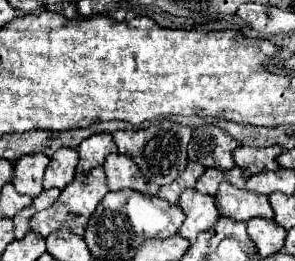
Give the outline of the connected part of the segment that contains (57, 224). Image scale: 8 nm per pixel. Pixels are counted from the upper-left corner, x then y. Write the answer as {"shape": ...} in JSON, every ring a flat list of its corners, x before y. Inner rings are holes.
{"shape":[[96,166,94,170,86,172,86,174,76,174,76,178,70,182,68,188,62,190,60,198,46,210,36,212,30,218,30,228,38,234,42,234,44,238,56,230,70,230,78,236,84,234,84,228,88,224,88,218,92,216,92,212,96,210,96,204,108,194,108,186,106,186,106,174,102,166]]}

